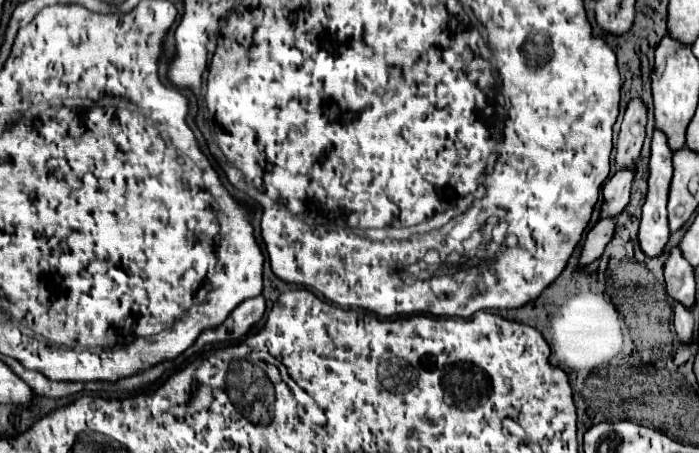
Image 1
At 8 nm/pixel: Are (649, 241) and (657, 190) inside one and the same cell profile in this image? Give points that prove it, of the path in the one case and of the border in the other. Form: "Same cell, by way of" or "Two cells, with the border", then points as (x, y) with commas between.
Same cell, by way of (650, 235)

